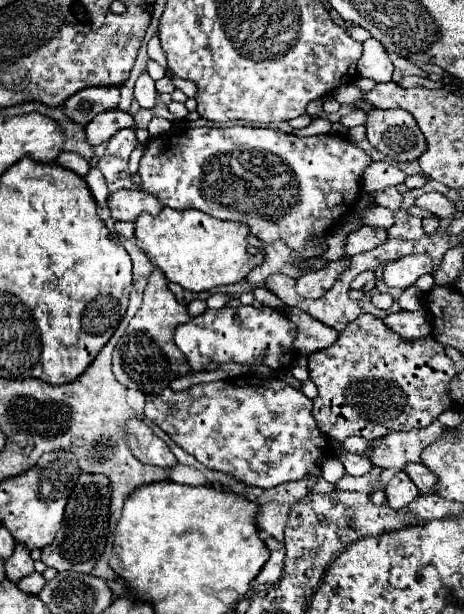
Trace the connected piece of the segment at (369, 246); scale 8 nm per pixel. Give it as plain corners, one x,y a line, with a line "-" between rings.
363,226
357,232
353,232
347,238
345,244
345,256
355,256
361,252
369,252
381,244
387,242
387,230
385,228
373,228
373,226

